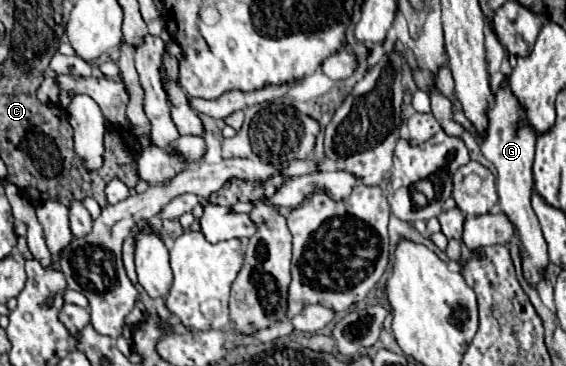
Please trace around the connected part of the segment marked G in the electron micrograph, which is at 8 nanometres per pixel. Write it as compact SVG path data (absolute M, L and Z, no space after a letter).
M502 86L494 98L494 104L490 106L488 112L488 132L486 138L480 140L482 154L496 166L498 178L496 178L496 188L498 188L498 206L500 212L508 216L508 220L516 226L516 234L520 238L520 258L522 258L522 272L528 284L538 286L538 282L544 278L546 266L550 264L548 260L548 244L544 242L538 218L532 210L532 192L534 192L534 182L532 182L532 158L534 158L534 144L536 136L530 130L530 126L524 120L524 112L510 92L508 86Z

